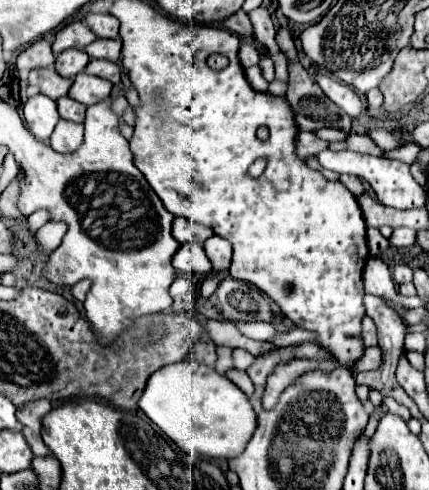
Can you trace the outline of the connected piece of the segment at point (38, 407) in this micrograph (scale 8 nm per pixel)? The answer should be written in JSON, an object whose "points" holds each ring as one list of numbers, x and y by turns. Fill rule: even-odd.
{"points":[[38,399,38,401,30,401,24,407,16,409,16,419,24,425,22,435,26,437,30,449,34,455,50,455,50,449,46,449,42,437,40,437,40,429,42,429,42,417,52,409,48,399]]}

